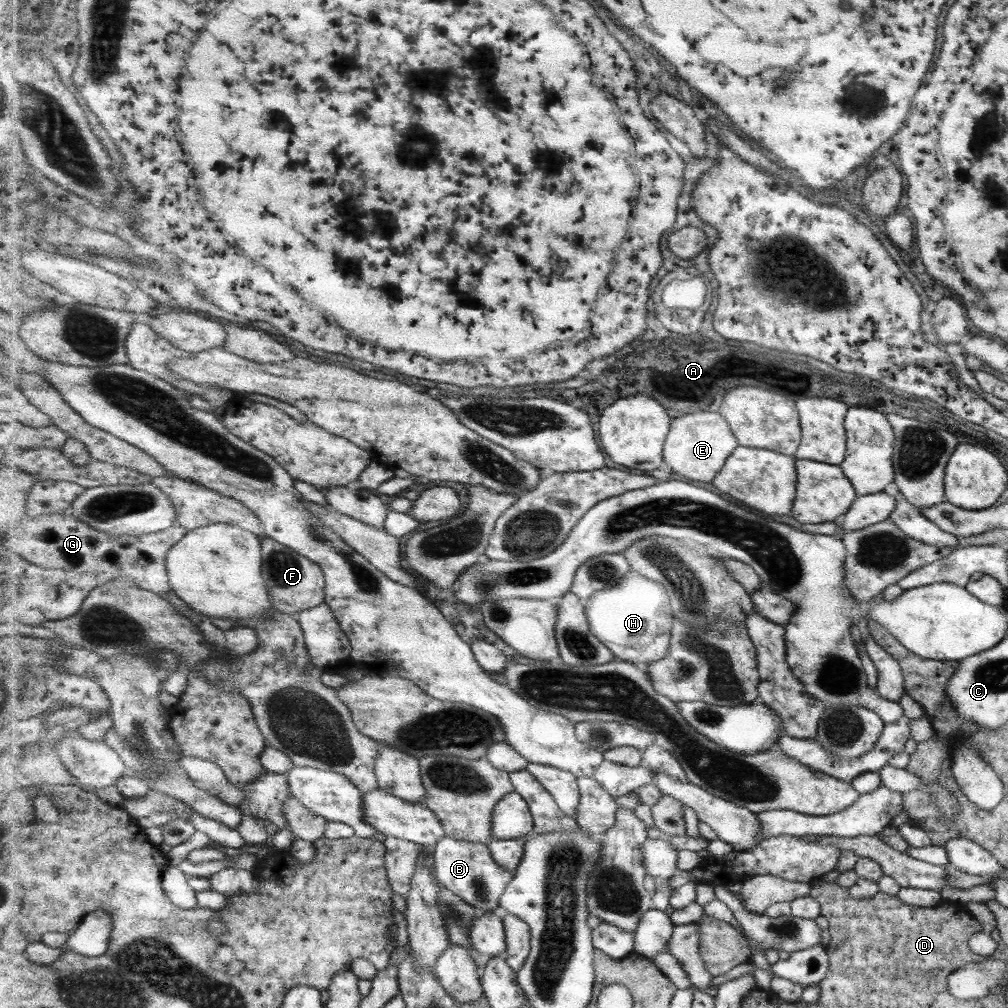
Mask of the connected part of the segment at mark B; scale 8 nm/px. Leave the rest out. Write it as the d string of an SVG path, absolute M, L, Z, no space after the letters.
M446 836L446 839L436 845L433 852L438 882L443 883L451 892L478 908L480 912L501 910L500 900L513 880L514 872L505 872L503 868L499 868L489 845Z

